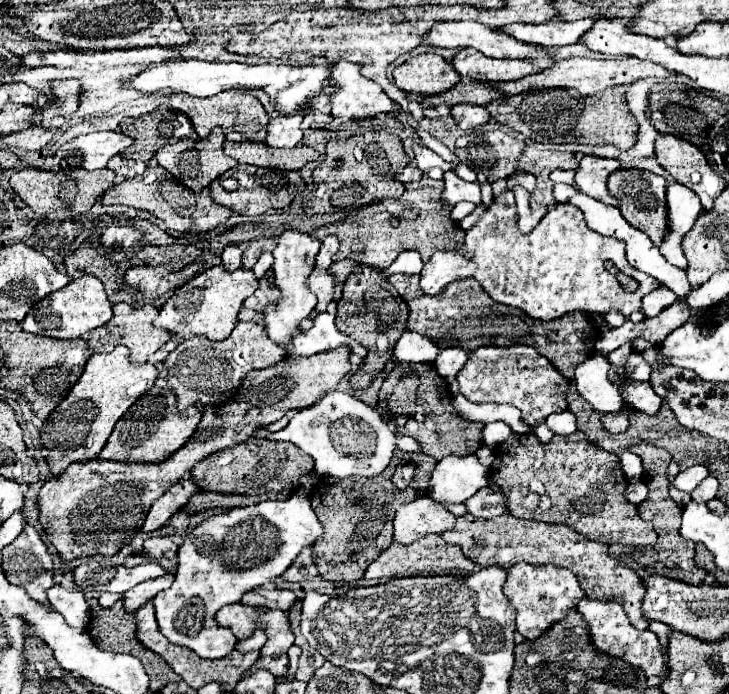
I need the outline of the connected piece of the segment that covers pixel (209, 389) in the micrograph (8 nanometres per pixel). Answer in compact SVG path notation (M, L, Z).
M237 322L231 336L221 342L211 342L205 338L193 338L181 342L169 356L163 360L167 368L167 386L177 396L177 408L185 410L197 406L225 404L241 388L243 378L251 370L261 370L277 364L285 356L285 350L269 340L263 326L255 322Z

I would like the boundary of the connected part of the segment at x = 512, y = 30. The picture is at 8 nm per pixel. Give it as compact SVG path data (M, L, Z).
M583 18L575 22L547 20L541 24L507 24L501 32L513 36L519 42L537 46L565 46L575 44L593 26L595 18Z

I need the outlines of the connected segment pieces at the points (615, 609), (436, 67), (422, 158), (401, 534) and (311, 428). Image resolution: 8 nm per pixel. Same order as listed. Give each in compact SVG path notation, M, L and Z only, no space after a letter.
M583 598L581 604L577 606L577 610L579 610L579 612L583 614L583 618L587 620L589 630L591 630L591 642L595 644L595 648L597 648L599 652L619 656L619 658L627 660L629 664L643 668L643 672L645 672L647 676L653 676L653 674L665 674L665 676L667 676L667 672L665 672L665 668L667 668L667 666L665 666L665 654L661 652L657 634L635 630L635 628L629 624L629 620L627 620L625 610L623 610L621 604Z
M419 54L409 58L405 64L395 68L393 78L399 90L419 96L447 92L461 80L461 76L453 72L453 66L437 54Z
M413 144L413 154L415 154L415 164L421 172L433 168L433 166L439 166L443 172L447 170L455 170L457 164L455 162L445 162L441 156L437 156L435 152L431 152L429 148L421 146L421 144Z
M429 496L415 498L401 506L393 518L393 540L399 544L411 544L427 534L441 534L453 528L455 516L441 504L429 500Z
M339 390L329 392L313 406L299 410L293 416L293 420L285 426L285 430L271 432L265 438L293 442L315 460L315 472L319 476L335 476L335 478L347 478L355 474L377 476L389 466L395 450L393 426L389 426L389 422L385 422L371 406Z

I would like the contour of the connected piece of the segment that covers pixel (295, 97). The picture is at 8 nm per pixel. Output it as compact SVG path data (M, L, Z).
M181 60L173 64L169 62L165 66L173 70L173 74L169 74L169 82L173 82L173 90L169 92L185 92L189 96L207 98L223 90L259 88L267 92L267 96L275 104L275 110L281 112L281 116L305 112L307 100L321 94L327 80L331 78L329 66L277 66L277 64L249 66L249 64L235 64L235 62L201 62L201 60Z

